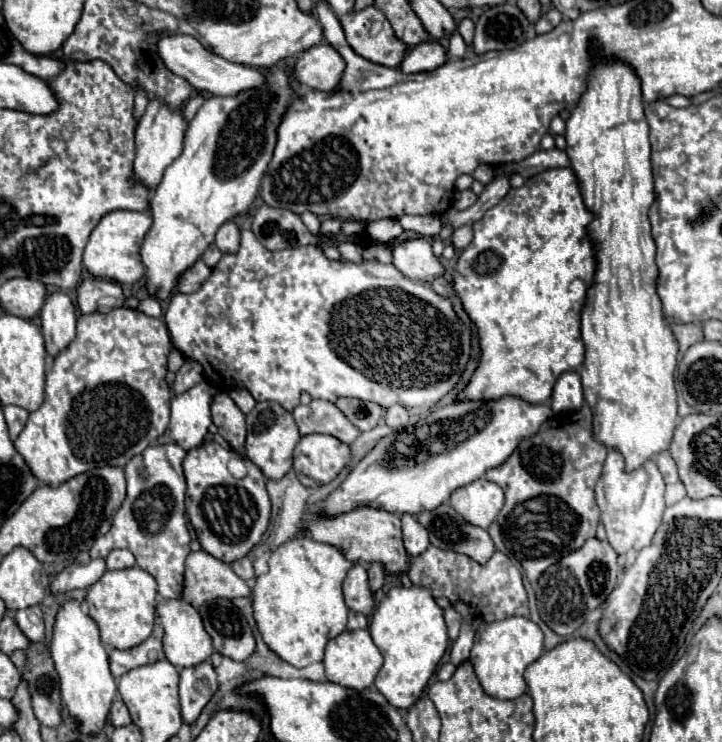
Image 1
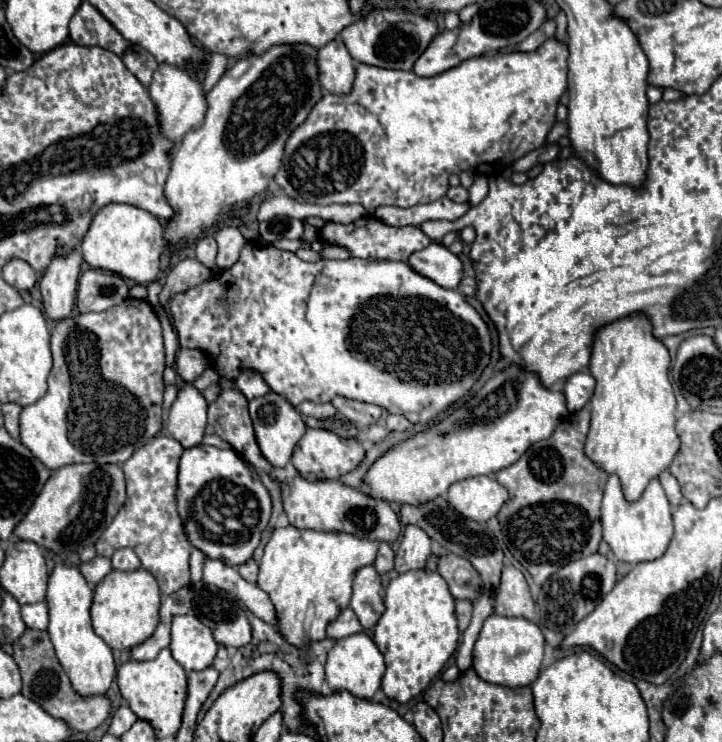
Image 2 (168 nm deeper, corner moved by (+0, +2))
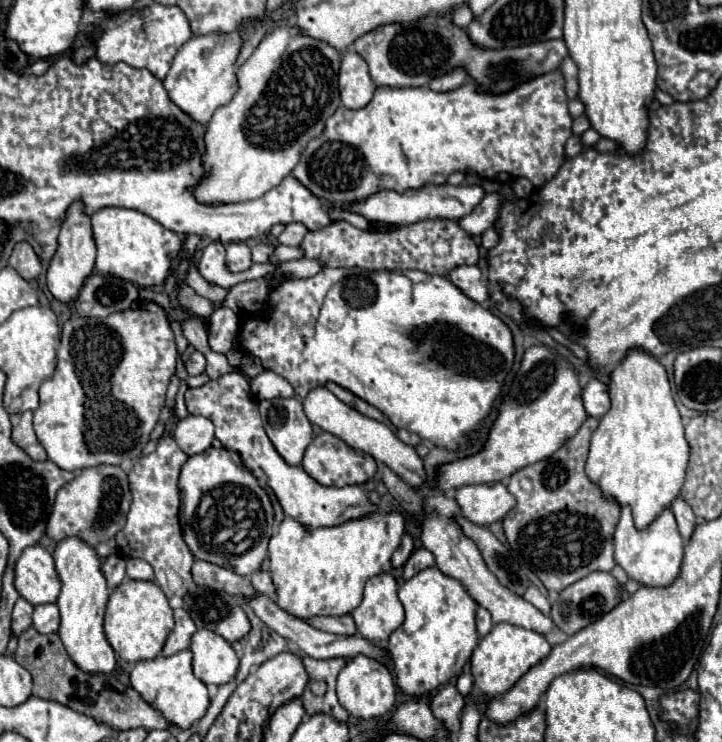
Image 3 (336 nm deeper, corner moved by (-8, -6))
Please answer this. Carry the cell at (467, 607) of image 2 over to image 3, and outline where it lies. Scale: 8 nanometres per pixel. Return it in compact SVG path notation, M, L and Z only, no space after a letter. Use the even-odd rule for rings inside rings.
M477 608L477 634L479 636L487 636L491 628L493 628L491 614L485 608Z

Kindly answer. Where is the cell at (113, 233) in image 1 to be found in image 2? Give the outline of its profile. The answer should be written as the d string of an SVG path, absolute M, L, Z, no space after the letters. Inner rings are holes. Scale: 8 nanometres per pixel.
M107 204L91 220L87 234L79 244L83 258L89 266L117 272L123 278L129 278L137 284L155 282L159 274L159 260L165 250L163 226L161 222L131 204Z

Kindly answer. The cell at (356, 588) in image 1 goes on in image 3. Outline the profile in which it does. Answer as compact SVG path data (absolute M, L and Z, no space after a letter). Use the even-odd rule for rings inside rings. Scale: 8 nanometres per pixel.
M391 574L373 576L365 584L363 600L351 614L357 630L371 642L385 644L389 634L405 620L403 606L397 598L397 582Z

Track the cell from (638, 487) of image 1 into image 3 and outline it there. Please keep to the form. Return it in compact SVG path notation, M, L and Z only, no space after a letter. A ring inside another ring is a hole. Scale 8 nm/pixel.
M621 506L621 518L613 534L613 544L615 562L627 572L629 578L641 582L643 586L667 586L679 574L683 560L683 540L681 534L677 532L677 522L673 520L671 508L665 508L647 528L639 530L633 524L629 506Z

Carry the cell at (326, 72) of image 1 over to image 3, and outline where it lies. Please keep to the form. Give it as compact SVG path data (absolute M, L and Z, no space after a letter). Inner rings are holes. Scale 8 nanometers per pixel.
M343 52L339 72L339 94L347 108L363 108L373 98L375 84L369 76L365 60L357 52Z

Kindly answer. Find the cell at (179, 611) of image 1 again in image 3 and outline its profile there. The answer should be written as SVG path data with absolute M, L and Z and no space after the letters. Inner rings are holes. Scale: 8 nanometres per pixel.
M197 630L191 640L193 672L205 684L227 684L235 678L239 658L231 644L211 630Z

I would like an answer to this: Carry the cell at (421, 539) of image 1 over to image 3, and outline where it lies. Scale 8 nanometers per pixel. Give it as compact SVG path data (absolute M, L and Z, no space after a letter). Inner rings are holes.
M417 548L417 550L409 556L407 564L403 566L403 578L409 580L409 578L413 578L417 572L421 572L421 570L425 570L425 568L431 568L431 566L435 566L435 556L433 556L427 548Z

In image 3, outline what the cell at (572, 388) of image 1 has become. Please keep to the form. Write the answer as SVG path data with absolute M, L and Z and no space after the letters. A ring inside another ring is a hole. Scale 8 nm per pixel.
M591 378L589 384L583 388L583 406L589 416L601 418L609 410L609 390L599 378Z

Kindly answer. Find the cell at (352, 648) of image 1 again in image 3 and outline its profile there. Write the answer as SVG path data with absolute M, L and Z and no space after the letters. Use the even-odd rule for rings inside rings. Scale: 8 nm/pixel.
M357 654L351 660L345 662L345 668L341 668L339 676L337 676L337 698L339 704L355 718L373 718L373 716L383 716L385 712L389 712L395 704L395 682L391 672L387 670L385 664L365 656L365 654Z

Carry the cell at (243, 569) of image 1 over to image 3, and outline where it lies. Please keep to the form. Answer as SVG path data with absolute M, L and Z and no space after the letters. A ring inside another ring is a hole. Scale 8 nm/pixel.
M257 570L249 576L249 582L253 584L253 588L265 596L271 596L275 598L275 588L273 588L273 582L271 582L271 574L269 572L263 572L263 570Z

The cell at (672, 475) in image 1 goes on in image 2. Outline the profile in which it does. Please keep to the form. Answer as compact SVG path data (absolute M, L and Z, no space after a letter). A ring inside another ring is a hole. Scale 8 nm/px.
M663 472L663 474L659 476L659 482L661 482L661 486L663 486L663 490L665 490L671 506L673 506L673 508L679 506L679 504L683 502L683 494L681 494L681 488L679 488L677 480L671 476L671 472Z

